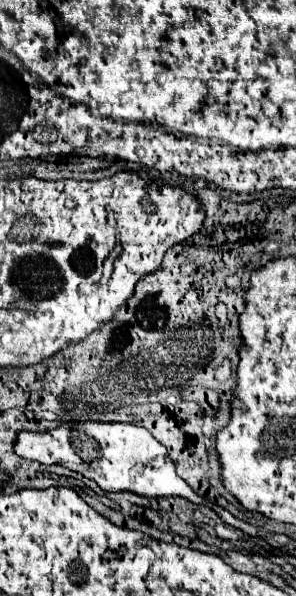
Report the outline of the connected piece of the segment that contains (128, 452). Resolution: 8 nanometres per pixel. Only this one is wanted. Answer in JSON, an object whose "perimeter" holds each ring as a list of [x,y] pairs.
{"perimeter":[[[74,423],[56,427],[46,433],[30,433],[22,431],[16,441],[16,453],[30,461],[40,461],[42,465],[62,465],[70,471],[76,471],[98,483],[104,491],[130,491],[148,499],[164,499],[164,497],[182,497],[194,505],[208,505],[225,523],[242,530],[246,535],[260,538],[266,532],[256,526],[233,516],[227,510],[211,504],[198,493],[190,489],[190,485],[176,475],[172,461],[162,443],[158,443],[144,427],[134,423]]]}

